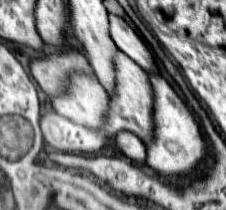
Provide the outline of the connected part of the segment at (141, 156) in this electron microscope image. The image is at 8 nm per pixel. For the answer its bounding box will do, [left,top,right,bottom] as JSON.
[115,132,147,164]

